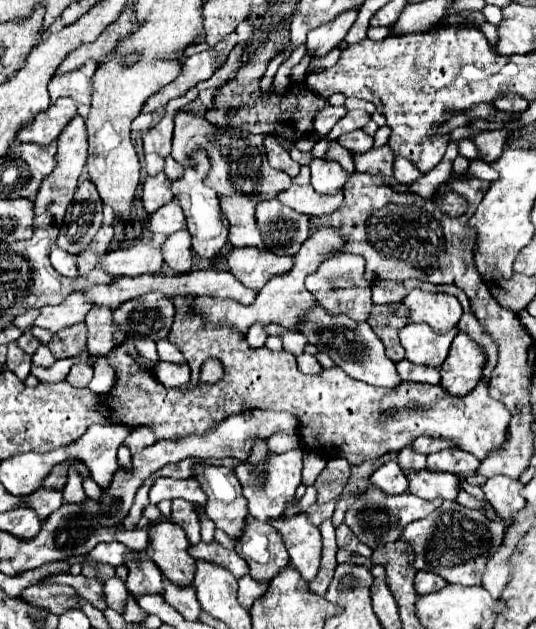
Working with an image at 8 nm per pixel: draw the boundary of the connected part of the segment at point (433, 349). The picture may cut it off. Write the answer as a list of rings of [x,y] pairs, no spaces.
[[[410,322],[400,330],[400,342],[406,350],[406,360],[440,368],[448,356],[450,344],[460,330],[454,326],[448,332],[436,332],[426,324]]]

